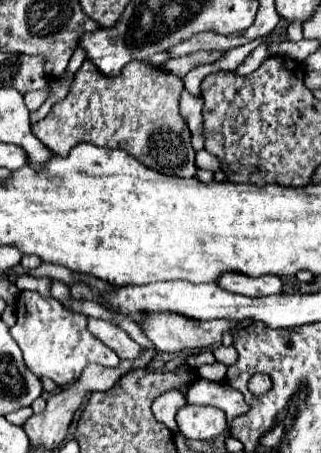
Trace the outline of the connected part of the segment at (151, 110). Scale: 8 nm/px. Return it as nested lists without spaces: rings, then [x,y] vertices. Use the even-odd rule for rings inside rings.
[[[85,60],[75,74],[69,96],[57,102],[45,120],[33,124],[33,134],[57,156],[65,156],[77,144],[89,142],[95,146],[125,148],[151,170],[191,178],[197,170],[195,150],[191,146],[189,128],[179,116],[181,90],[181,78],[163,74],[163,70],[155,70],[151,64],[129,62],[119,76],[107,78]]]

